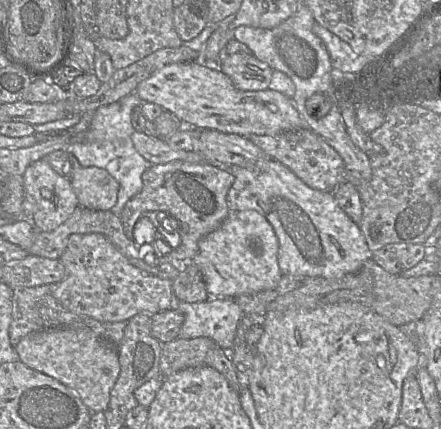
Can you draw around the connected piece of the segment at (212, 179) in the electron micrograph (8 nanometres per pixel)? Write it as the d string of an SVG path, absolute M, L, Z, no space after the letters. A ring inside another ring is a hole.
M173 161L152 165L142 174L142 190L126 203L120 215L127 238L135 243L133 228L146 213L165 212L177 221L179 235L179 245L166 257L171 258L172 265L174 262L190 263L198 253L199 242L230 215L227 194L234 180L230 168L210 162Z

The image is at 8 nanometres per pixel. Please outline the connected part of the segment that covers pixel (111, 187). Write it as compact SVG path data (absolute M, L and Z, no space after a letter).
M80 166L70 181L82 207L110 211L117 203L120 185L105 169Z

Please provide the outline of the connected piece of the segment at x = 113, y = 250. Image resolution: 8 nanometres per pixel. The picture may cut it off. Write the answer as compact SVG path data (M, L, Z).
M91 233L91 234L73 234L68 238L68 242L67 242L67 247L65 249L65 252L62 254L62 256L59 258L60 262L63 264L63 266L65 267L66 270L66 277L64 278L63 281L55 283L55 284L46 284L46 285L51 285L51 292L54 296L54 298L68 311L77 314L77 315L82 315L82 316L88 316L91 317L95 320L98 320L100 322L122 322L122 321L128 321L130 318L132 318L133 316L140 314L140 313L146 313L149 315L153 315L165 310L170 310L172 309L172 307L174 306L175 303L175 296L174 296L174 291L173 291L173 281L170 279L161 279L159 277L153 276L137 267L135 267L134 265L132 265L127 258L102 234L99 233Z

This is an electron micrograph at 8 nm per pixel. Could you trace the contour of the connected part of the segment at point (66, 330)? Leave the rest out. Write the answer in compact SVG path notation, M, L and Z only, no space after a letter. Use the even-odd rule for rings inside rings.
M86 326L50 328L32 332L15 347L27 367L48 375L74 391L92 412L103 412L120 373L118 346Z

